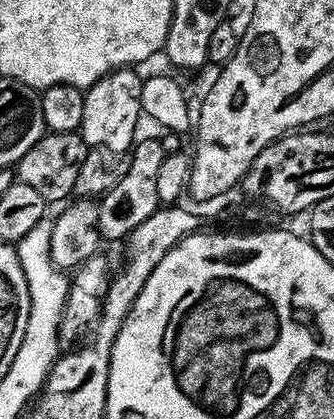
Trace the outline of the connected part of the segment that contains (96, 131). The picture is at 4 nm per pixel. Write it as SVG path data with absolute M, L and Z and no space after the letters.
M132 67L114 68L106 76L101 76L91 87L84 89L83 122L79 131L90 149L104 149L105 152L112 154L125 154L132 149L135 137L138 135L138 133L136 134L137 123L143 120L141 110L141 81Z

